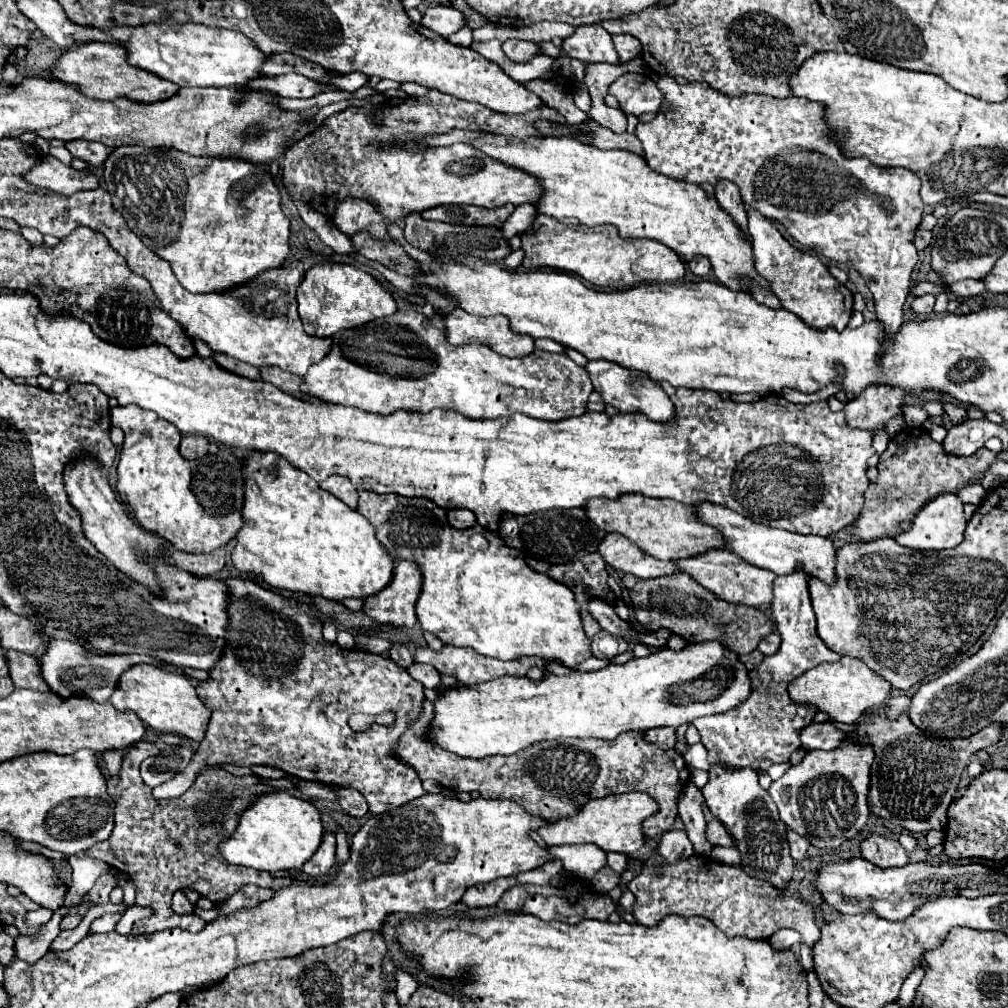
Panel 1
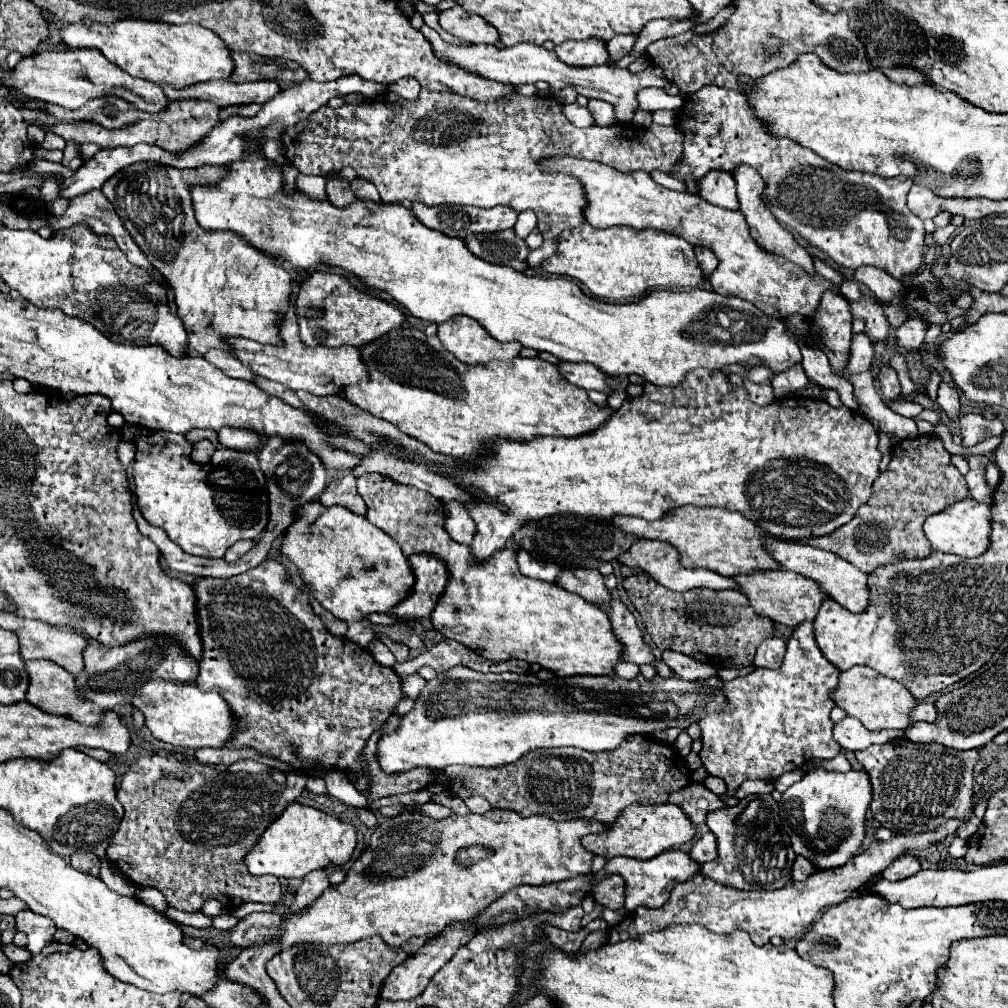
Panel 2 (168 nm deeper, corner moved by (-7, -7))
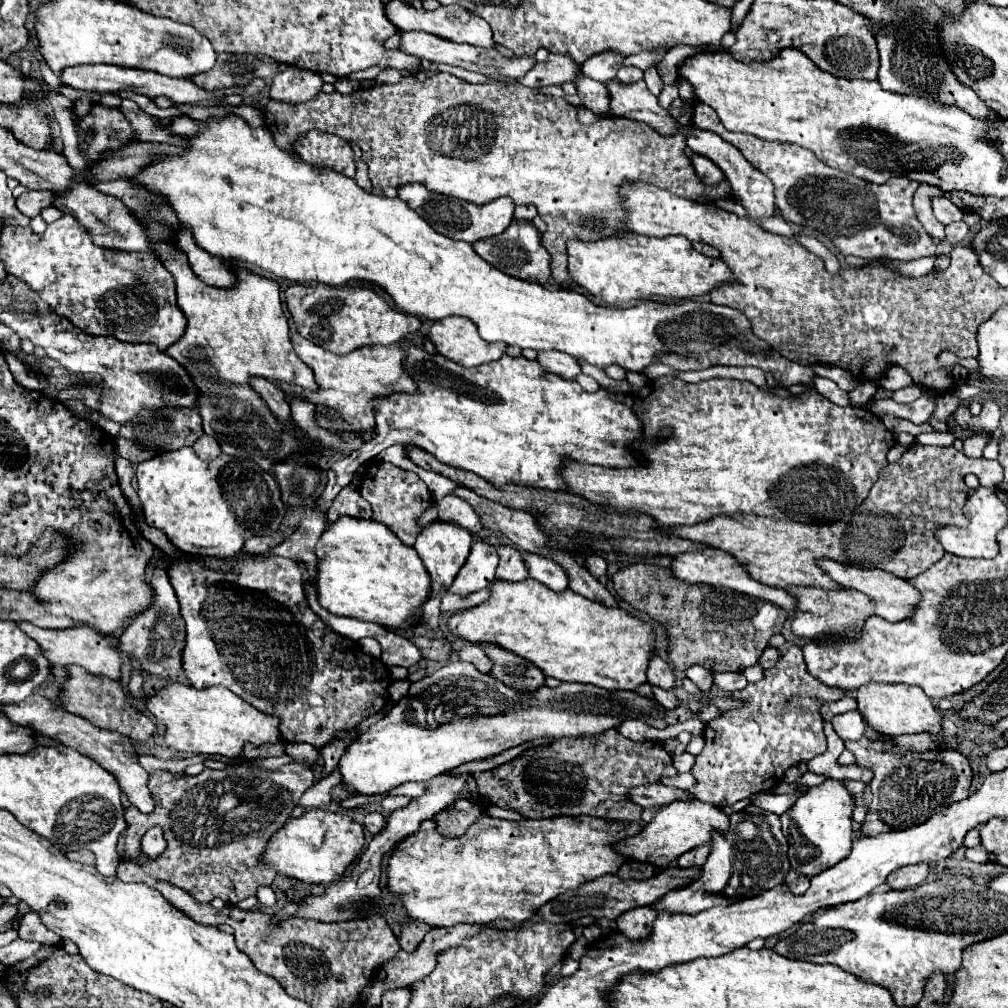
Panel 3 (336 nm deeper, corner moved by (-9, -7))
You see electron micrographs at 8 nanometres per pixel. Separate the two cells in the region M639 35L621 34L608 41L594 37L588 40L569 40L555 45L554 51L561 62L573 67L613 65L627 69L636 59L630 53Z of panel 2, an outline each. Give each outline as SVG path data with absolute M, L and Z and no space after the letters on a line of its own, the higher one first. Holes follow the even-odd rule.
M640 33L621 34L606 41L606 48L609 49L611 59L616 61L630 55L633 46L639 40L639 35Z
M600 38L588 40L569 40L563 44L555 45L555 54L558 59L573 67L589 67L596 65L613 65L614 67L627 69L636 58L632 55L613 61L606 48L606 41Z

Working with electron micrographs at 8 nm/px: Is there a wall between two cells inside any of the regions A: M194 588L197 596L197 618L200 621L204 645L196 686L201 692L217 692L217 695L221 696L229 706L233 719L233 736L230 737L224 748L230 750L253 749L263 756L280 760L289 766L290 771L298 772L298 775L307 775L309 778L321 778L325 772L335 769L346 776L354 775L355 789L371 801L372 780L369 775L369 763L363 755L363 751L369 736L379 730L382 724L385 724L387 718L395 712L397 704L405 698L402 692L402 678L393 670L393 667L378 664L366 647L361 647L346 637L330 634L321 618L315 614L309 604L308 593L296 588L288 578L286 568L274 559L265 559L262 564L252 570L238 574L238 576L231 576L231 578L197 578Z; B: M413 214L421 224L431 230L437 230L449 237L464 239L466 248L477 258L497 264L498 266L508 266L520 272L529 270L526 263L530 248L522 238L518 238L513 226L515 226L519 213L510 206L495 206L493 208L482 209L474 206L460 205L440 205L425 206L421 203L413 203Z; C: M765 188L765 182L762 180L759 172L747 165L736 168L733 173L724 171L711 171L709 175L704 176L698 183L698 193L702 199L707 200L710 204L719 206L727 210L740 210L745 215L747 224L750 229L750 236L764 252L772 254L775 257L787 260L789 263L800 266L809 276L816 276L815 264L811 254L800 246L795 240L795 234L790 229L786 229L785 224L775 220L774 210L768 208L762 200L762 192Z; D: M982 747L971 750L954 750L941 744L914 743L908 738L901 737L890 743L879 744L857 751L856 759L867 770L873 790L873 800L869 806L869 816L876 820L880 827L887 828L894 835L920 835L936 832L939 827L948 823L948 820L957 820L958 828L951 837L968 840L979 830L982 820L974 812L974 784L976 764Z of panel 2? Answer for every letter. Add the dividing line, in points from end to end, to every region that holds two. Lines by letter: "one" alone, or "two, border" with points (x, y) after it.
A: one
B: two, border (511, 229), (470, 233), (463, 238)
C: two, border (732, 173), (736, 183), (736, 196), (740, 209)
D: one

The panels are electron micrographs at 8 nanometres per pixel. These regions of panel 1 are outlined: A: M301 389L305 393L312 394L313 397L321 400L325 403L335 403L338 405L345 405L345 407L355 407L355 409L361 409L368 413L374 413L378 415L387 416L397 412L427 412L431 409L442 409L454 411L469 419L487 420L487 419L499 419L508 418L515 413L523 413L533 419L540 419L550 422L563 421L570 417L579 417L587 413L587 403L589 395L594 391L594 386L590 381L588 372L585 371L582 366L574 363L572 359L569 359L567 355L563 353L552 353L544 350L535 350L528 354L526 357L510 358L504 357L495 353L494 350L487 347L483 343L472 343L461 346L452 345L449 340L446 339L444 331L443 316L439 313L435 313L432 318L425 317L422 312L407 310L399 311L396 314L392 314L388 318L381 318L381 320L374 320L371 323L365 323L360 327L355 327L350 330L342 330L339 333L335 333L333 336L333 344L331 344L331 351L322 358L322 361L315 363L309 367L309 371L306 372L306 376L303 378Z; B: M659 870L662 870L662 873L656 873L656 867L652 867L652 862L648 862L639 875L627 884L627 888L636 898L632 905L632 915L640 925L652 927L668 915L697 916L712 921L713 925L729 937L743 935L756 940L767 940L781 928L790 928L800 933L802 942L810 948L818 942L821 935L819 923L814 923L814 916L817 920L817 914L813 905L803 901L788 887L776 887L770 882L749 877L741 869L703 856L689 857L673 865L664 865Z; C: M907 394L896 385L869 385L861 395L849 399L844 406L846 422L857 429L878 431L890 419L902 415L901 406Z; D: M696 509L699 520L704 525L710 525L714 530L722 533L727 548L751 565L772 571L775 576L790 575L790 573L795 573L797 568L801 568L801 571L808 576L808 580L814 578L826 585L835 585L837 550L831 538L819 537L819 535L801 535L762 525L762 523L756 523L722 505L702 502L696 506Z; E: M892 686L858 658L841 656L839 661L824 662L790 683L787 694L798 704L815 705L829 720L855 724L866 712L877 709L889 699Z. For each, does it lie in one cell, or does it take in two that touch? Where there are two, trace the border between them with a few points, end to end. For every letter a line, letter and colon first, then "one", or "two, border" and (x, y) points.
A: one
B: one
C: one
D: one
E: one

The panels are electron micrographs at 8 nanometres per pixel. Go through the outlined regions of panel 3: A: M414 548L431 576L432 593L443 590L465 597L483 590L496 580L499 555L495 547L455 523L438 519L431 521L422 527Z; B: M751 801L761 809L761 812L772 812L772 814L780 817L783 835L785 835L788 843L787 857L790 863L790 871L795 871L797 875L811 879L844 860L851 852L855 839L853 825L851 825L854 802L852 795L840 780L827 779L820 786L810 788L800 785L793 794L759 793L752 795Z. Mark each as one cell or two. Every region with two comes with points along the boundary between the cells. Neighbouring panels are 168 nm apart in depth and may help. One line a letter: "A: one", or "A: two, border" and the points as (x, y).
A: two, border (475, 537), (466, 558), (446, 591)
B: two, border (808, 787), (807, 791), (780, 817)

